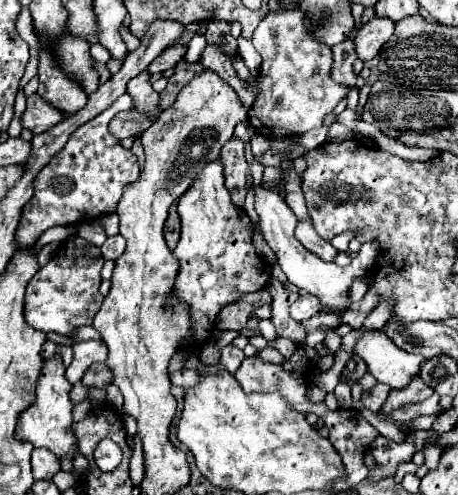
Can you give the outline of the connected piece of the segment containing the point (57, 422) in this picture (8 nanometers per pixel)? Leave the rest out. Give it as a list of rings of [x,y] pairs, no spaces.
[[[54,355],[52,359],[44,361],[44,367],[38,377],[38,385],[36,385],[36,399],[28,409],[20,413],[20,421],[16,429],[18,439],[30,441],[34,447],[50,449],[58,457],[66,453],[74,455],[76,451],[76,437],[72,433],[72,401],[68,395],[72,389],[72,383],[68,383],[68,379],[64,377],[64,369],[66,367],[62,365],[60,355]]]

